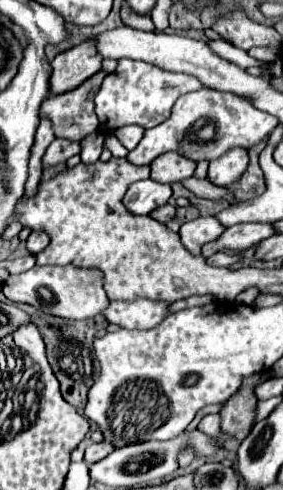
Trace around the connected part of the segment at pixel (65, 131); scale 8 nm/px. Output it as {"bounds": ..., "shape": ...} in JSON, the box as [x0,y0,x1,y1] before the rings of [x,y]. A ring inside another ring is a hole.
{"bounds":[41,71,107,141],"shape":[[[99,71],[87,81],[83,81],[77,89],[71,89],[69,93],[53,95],[43,101],[41,115],[47,115],[53,121],[53,131],[57,137],[81,141],[89,133],[97,131],[97,117],[93,113],[91,91],[95,97],[105,77],[107,73]]]}

